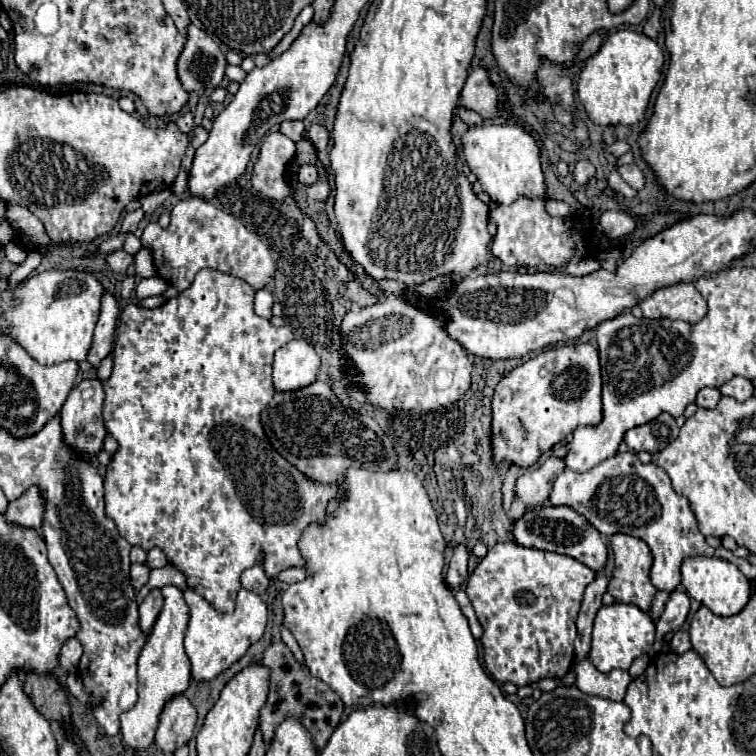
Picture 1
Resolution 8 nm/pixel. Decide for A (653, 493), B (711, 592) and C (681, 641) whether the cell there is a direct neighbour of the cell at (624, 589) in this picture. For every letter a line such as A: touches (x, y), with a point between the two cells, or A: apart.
A: touches (648, 548)
B: apart
C: apart

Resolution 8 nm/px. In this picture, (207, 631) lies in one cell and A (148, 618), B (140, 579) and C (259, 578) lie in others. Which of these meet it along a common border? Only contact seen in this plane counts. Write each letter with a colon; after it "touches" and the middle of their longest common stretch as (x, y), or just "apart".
A: apart
B: apart
C: touches (253, 591)

